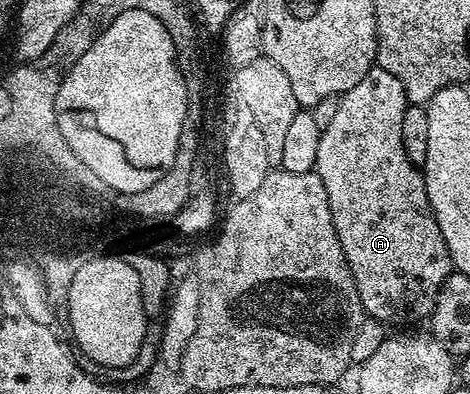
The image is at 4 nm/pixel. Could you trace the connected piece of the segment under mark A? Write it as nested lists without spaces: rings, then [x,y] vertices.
[[[377,66],[368,70],[352,90],[343,92],[339,96],[339,106],[333,121],[327,129],[322,130],[320,147],[316,150],[316,162],[314,171],[318,173],[320,182],[324,182],[324,190],[328,190],[328,206],[332,206],[332,222],[336,226],[336,234],[340,238],[340,246],[344,250],[344,258],[352,270],[352,278],[356,282],[356,294],[360,294],[362,311],[369,319],[379,320],[382,324],[393,326],[393,324],[414,324],[418,318],[429,317],[430,311],[438,297],[440,286],[450,277],[452,265],[450,263],[450,251],[444,242],[444,234],[440,234],[440,226],[434,217],[432,206],[428,202],[428,190],[426,189],[425,175],[404,154],[404,138],[400,138],[400,126],[404,122],[404,110],[408,107],[406,91],[396,78],[396,74],[388,74],[388,70]]]

